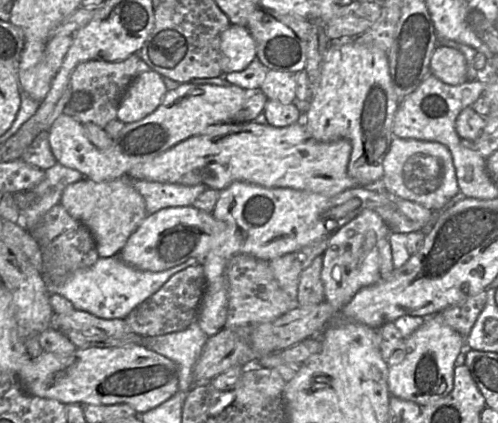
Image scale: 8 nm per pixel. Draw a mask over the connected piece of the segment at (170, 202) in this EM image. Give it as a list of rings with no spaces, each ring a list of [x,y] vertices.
[[[130,180],[130,183],[144,198],[148,215],[162,208],[192,206],[197,197],[209,188],[202,184],[186,186],[146,180]]]

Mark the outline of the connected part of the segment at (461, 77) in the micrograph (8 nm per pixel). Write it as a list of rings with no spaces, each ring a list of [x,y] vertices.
[[[439,45],[431,57],[430,74],[449,85],[459,85],[468,80],[467,61],[456,48]]]

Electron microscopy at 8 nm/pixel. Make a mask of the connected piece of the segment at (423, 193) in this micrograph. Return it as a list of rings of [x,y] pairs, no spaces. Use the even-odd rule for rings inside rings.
[[[394,137],[383,159],[379,187],[394,199],[414,201],[434,212],[443,210],[461,196],[449,149],[439,142],[417,139]]]

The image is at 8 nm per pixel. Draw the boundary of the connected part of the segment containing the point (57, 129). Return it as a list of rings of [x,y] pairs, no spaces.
[[[181,84],[168,90],[158,108],[143,119],[125,124],[107,149],[98,149],[88,139],[84,125],[61,114],[48,129],[49,144],[56,161],[77,170],[96,182],[126,176],[135,165],[152,159],[178,143],[197,135],[207,134],[220,124],[233,123],[233,118],[247,99],[245,90],[236,86]]]

